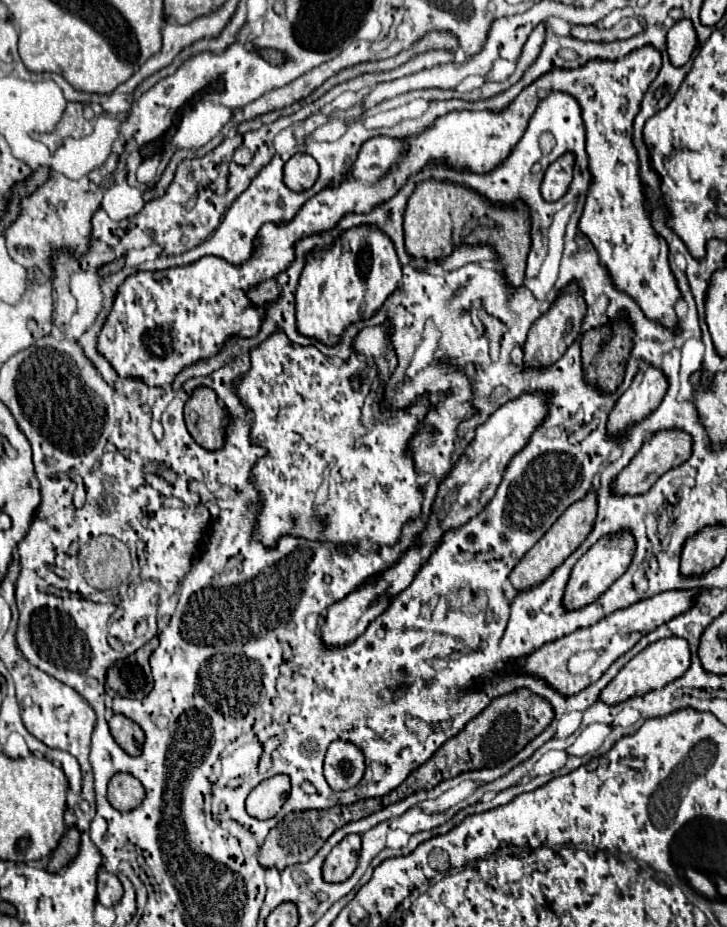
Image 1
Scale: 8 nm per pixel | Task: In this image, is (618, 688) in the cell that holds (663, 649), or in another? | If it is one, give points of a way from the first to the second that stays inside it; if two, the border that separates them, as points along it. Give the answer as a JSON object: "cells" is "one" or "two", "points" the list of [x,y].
{"cells":"one","points":[[640,676],[619,679]]}

